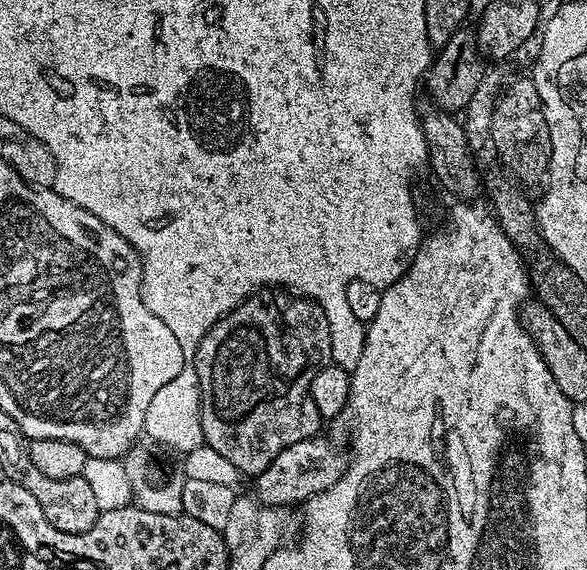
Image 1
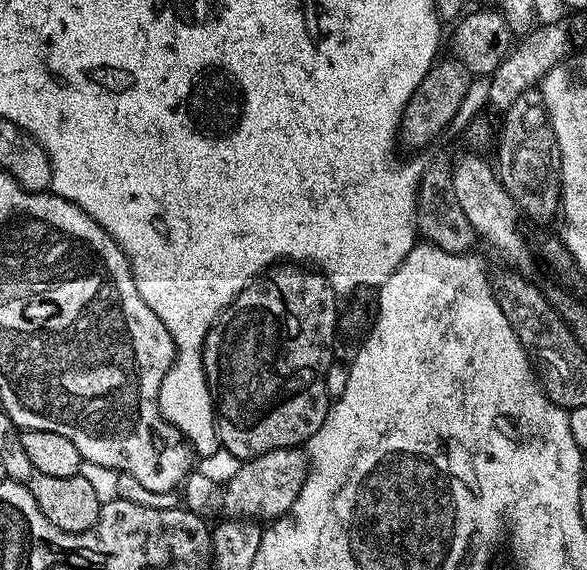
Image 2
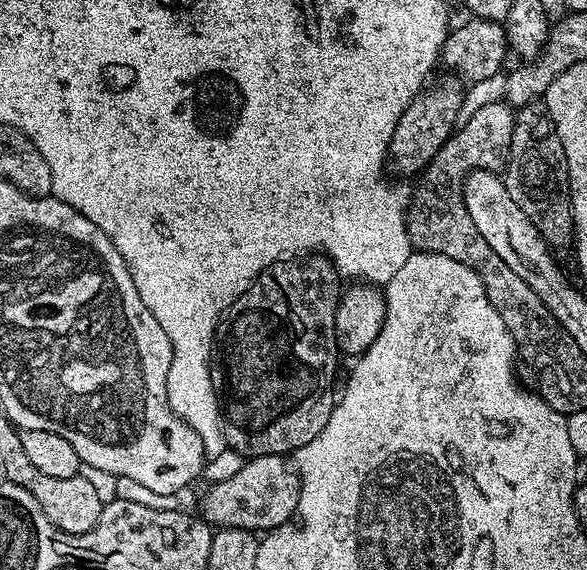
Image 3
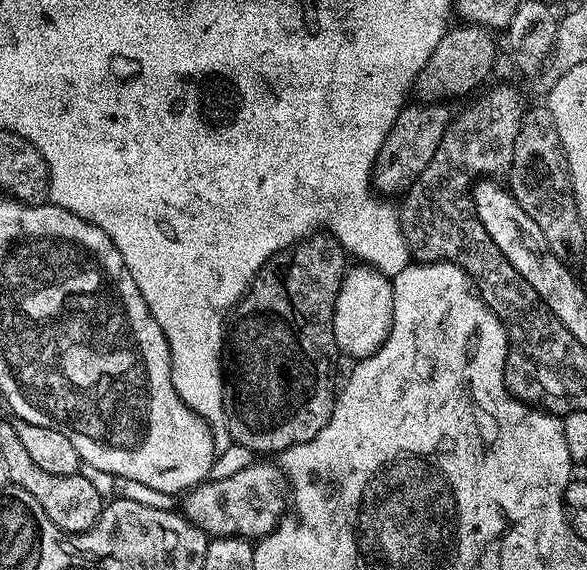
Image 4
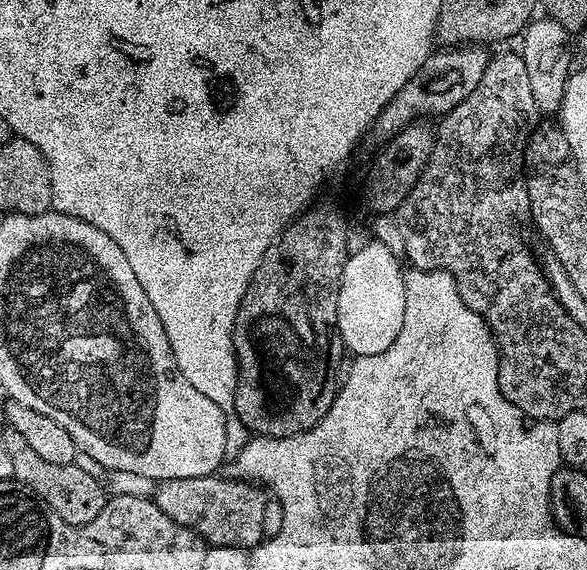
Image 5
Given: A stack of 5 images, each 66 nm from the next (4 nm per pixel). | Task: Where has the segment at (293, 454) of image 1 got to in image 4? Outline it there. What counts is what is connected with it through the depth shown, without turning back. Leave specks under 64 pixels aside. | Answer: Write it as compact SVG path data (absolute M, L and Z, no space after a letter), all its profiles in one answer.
M275 463L246 464L237 467L231 474L221 475L224 476L221 480L209 478L197 484L183 497L183 515L199 525L208 537L239 536L255 541L276 531L281 523L280 515L284 512L284 504L286 508L286 497L290 492L284 473Z

